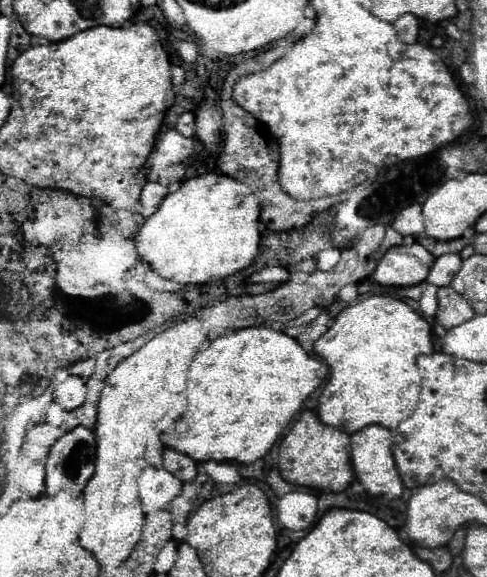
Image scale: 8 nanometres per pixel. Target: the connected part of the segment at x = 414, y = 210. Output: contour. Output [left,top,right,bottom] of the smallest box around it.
[393,205,423,235]

